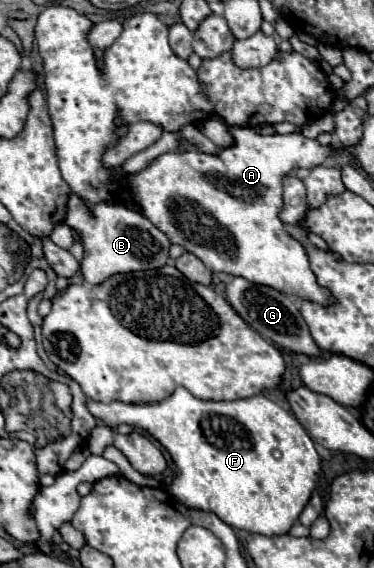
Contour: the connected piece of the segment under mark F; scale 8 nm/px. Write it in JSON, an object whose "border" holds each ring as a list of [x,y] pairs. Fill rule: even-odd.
{"border":[[[178,387],[166,401],[156,405],[128,405],[122,401],[100,403],[88,399],[86,407],[90,413],[94,413],[94,417],[100,417],[110,427],[128,423],[132,427],[142,427],[152,437],[156,437],[168,449],[180,471],[168,491],[186,507],[218,513],[218,517],[222,517],[222,521],[226,521],[230,527],[246,529],[266,537],[284,535],[296,523],[298,515],[316,489],[320,475],[320,455],[312,439],[290,411],[276,407],[276,403],[266,395],[254,395],[236,401],[204,401],[194,397],[188,389]]]}

